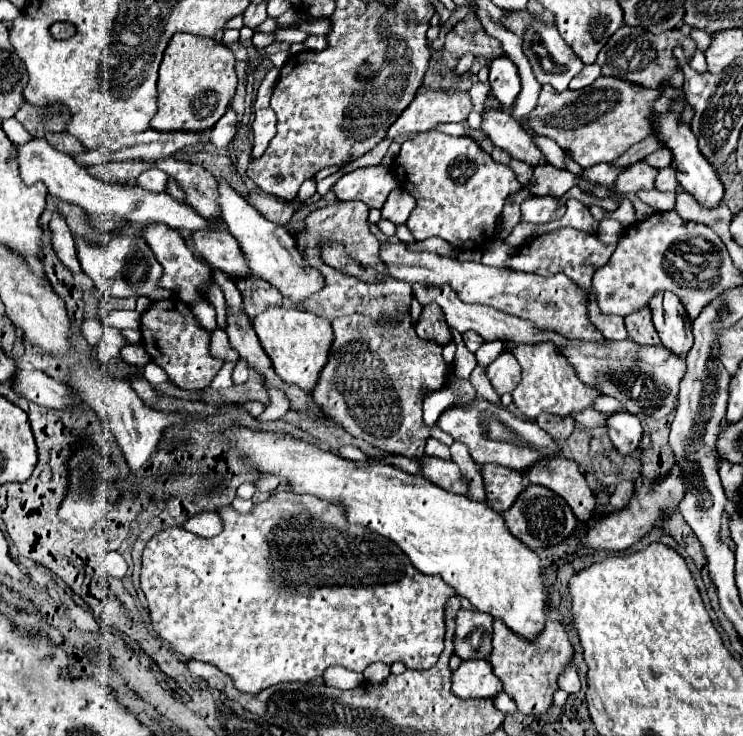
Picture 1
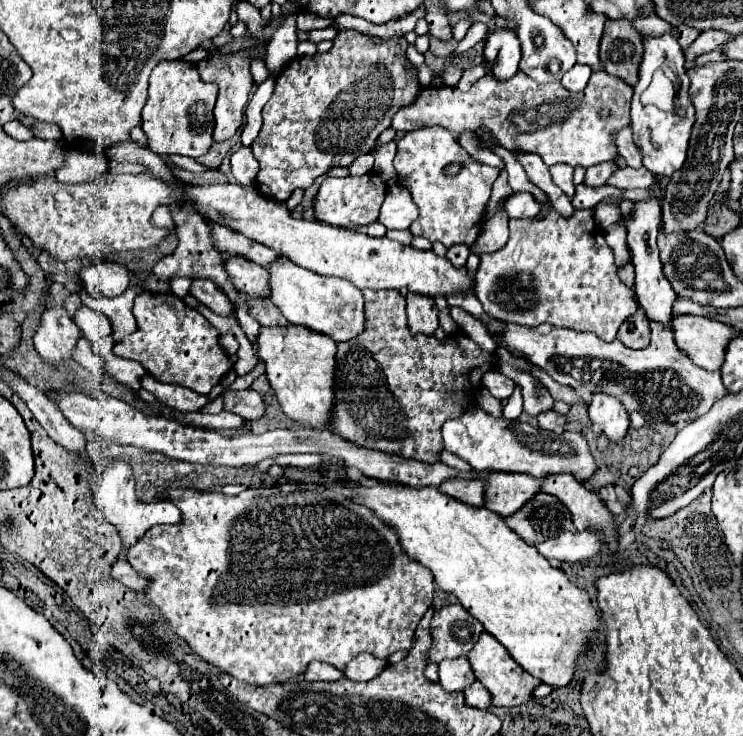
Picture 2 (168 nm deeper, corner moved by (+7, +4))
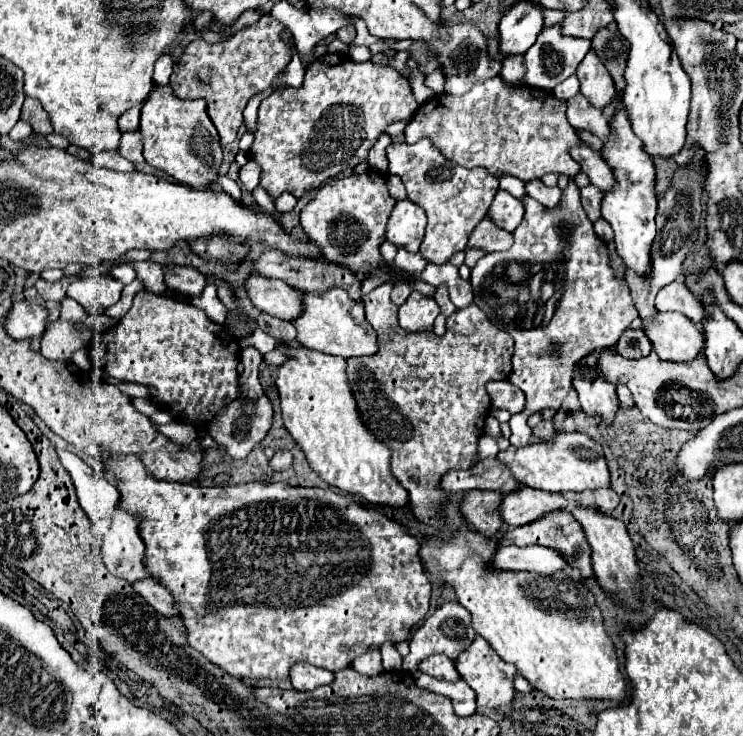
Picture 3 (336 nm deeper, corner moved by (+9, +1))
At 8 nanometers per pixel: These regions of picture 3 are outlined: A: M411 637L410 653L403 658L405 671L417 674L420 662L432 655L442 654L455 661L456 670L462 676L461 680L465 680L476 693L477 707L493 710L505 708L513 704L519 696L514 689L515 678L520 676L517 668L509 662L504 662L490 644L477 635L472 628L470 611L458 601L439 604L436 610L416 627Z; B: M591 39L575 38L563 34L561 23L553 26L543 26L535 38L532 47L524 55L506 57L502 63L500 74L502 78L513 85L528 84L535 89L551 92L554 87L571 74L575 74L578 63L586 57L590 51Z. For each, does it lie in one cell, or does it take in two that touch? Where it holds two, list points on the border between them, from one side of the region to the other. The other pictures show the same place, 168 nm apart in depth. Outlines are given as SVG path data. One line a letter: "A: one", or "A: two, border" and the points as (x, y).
A: two, border (477, 635), (465, 648), (455, 660)
B: two, border (523, 55), (522, 68), (526, 83)

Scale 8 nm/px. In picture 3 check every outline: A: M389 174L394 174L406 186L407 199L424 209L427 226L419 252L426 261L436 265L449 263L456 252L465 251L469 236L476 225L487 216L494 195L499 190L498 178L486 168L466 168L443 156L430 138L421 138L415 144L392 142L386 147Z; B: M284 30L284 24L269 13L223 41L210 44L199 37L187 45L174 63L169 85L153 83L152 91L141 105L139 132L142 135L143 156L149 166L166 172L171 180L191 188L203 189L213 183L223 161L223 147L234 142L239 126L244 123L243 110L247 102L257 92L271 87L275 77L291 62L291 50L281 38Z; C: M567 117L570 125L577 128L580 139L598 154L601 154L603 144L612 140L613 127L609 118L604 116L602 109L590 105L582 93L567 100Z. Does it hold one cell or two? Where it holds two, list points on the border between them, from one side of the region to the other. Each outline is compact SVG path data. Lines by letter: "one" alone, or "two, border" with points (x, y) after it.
A: one
B: two, border (169, 84), (182, 98), (201, 97), (204, 100), (208, 117), (222, 147)
C: two, border (577, 129), (587, 129), (603, 143)

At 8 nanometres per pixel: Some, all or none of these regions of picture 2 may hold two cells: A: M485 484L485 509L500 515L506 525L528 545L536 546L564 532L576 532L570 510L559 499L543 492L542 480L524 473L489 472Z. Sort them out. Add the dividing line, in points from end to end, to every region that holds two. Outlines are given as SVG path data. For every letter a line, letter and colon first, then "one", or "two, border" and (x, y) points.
A: two, border (542, 492), (538, 492), (518, 510), (503, 518)

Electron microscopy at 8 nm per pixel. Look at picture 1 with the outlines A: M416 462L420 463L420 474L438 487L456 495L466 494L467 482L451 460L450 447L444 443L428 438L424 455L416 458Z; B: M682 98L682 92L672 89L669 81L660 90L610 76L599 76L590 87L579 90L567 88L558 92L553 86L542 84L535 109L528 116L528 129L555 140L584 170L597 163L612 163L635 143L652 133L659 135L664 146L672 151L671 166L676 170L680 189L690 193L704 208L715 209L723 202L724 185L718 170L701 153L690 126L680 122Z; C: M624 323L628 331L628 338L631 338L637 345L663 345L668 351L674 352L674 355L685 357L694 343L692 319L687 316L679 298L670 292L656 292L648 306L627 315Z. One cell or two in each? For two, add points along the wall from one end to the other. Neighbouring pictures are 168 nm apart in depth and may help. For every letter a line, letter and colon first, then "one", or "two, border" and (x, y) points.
A: two, border (424, 454), (437, 456), (450, 460)
B: two, border (660, 90), (659, 96), (651, 106), (651, 129), (653, 132)
C: two, border (648, 305), (651, 313), (651, 322), (662, 344)

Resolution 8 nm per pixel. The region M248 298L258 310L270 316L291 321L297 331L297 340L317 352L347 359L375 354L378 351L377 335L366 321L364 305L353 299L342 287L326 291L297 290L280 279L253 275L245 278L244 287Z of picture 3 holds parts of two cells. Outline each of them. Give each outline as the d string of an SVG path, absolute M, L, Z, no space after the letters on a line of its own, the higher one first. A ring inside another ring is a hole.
M249 276L245 278L243 289L246 290L250 302L261 312L286 321L299 316L298 290L280 279Z
M331 287L326 291L309 292L298 290L299 316L291 321L297 331L297 340L317 352L347 359L375 354L378 351L377 335L366 321L364 305L353 299L342 287Z

